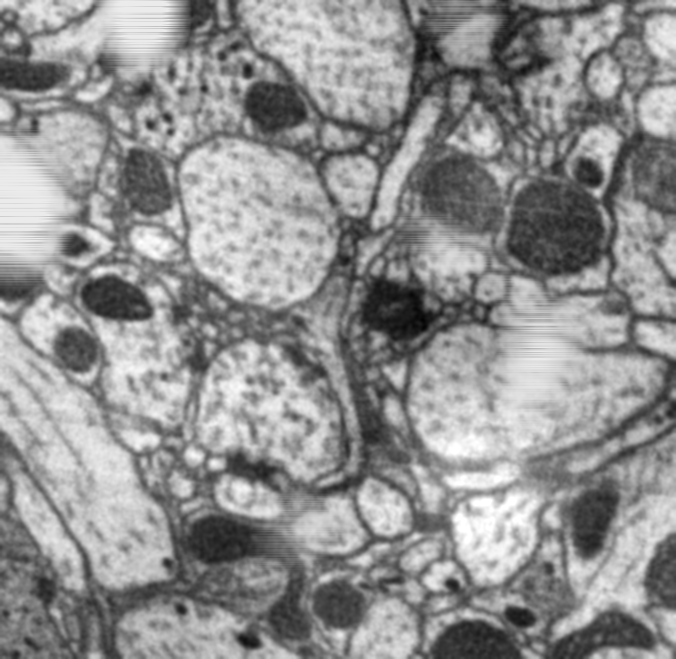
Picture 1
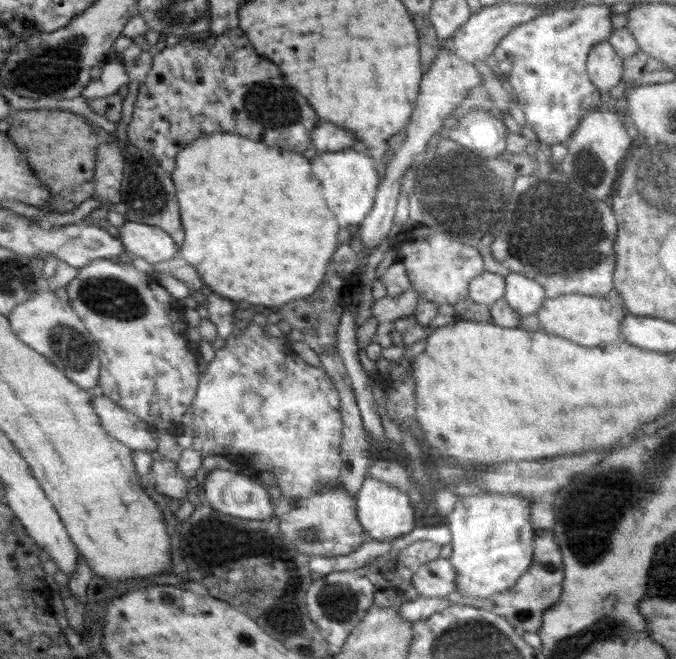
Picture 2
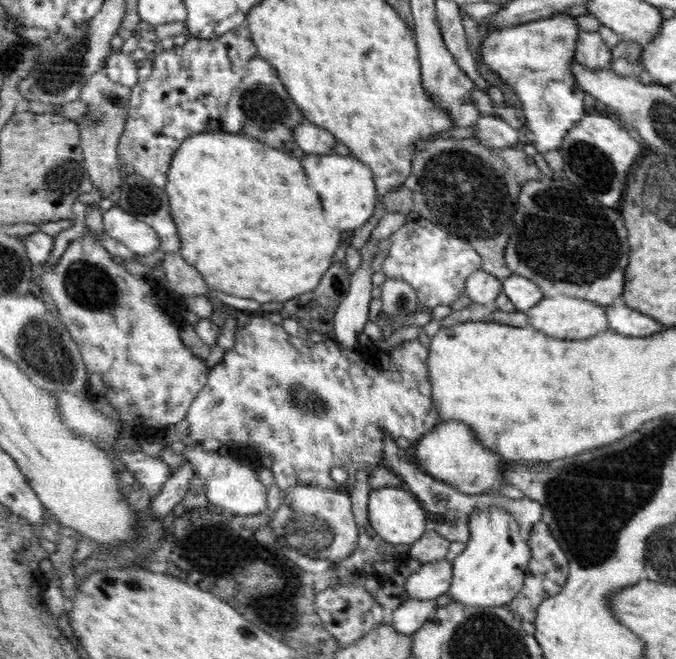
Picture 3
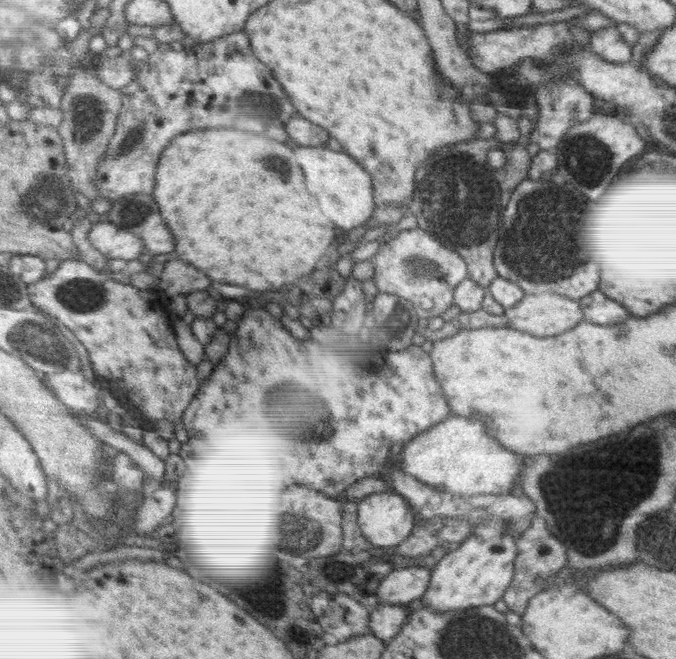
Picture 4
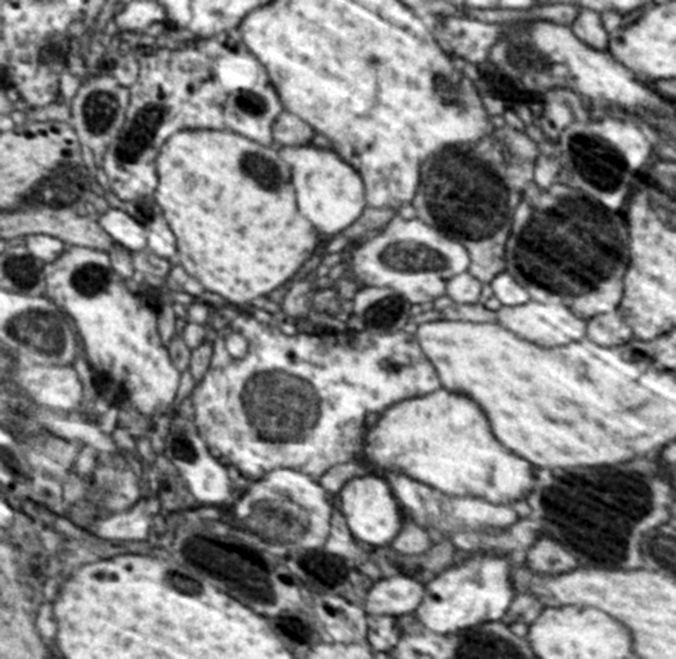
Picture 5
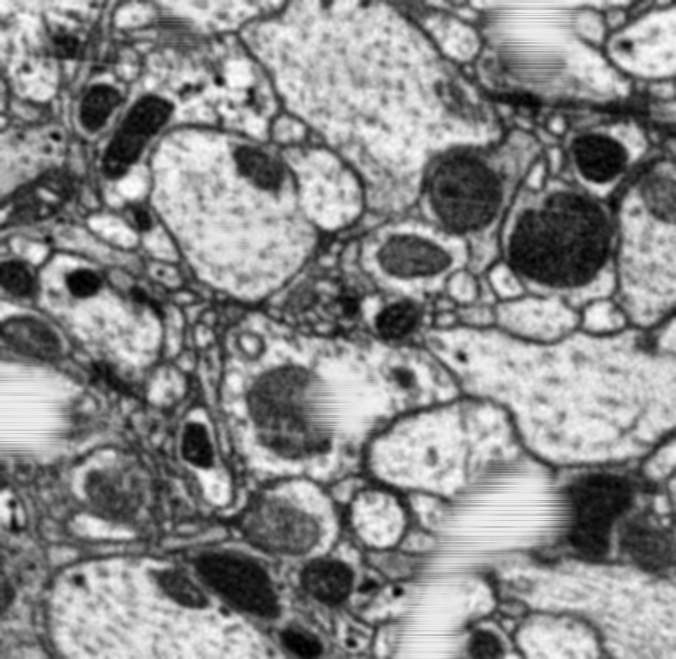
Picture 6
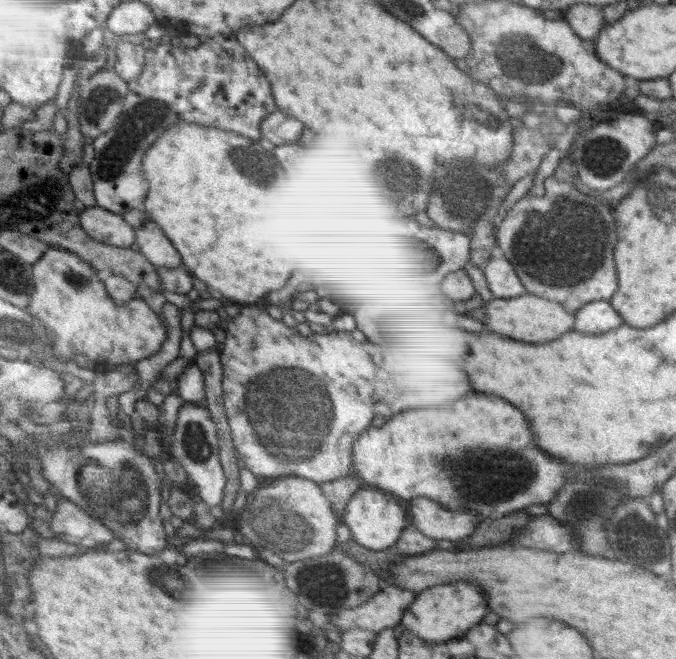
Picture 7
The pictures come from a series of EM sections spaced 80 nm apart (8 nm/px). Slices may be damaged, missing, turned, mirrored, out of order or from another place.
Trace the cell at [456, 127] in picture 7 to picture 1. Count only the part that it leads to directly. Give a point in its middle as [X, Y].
[348, 40]

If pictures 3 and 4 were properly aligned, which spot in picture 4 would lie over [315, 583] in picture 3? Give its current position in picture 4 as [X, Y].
[305, 578]

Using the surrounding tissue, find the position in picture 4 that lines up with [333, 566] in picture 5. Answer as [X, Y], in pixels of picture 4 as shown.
[339, 571]

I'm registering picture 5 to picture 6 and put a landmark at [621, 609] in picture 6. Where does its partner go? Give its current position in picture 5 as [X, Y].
[639, 608]

